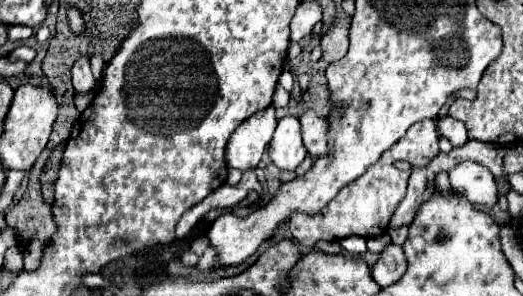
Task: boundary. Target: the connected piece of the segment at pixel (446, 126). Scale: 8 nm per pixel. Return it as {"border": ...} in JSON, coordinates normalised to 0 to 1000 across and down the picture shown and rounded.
{"border":[[[839,392],[836,399],[836,432],[839,432],[839,459],[855,466],[866,486],[866,500],[874,500],[874,493],[881,493],[881,486],[889,486],[897,473],[889,419],[870,405],[870,399],[851,399],[843,412],[843,392]]]}

